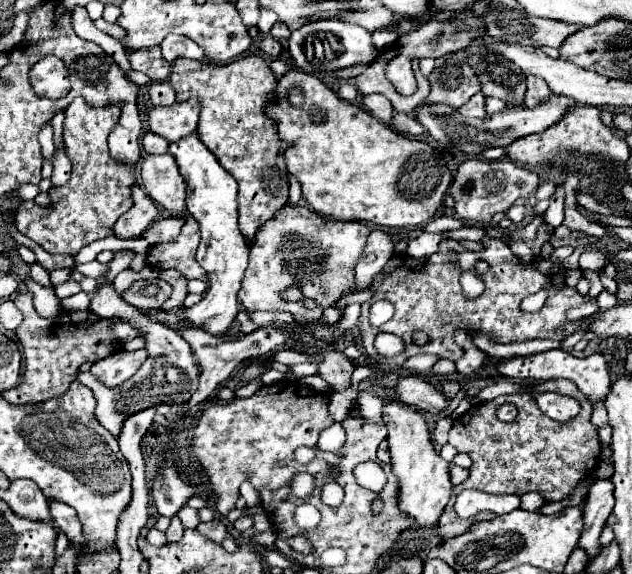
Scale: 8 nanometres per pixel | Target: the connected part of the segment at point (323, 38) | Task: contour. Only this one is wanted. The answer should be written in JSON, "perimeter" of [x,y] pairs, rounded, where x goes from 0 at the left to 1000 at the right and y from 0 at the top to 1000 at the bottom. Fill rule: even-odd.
{"perimeter":[[[498,37],[489,40],[457,64],[457,92],[473,120],[483,127],[530,127],[549,117],[559,117],[565,110],[590,110],[600,89],[587,75],[587,57],[568,44],[552,44],[543,37]]]}

